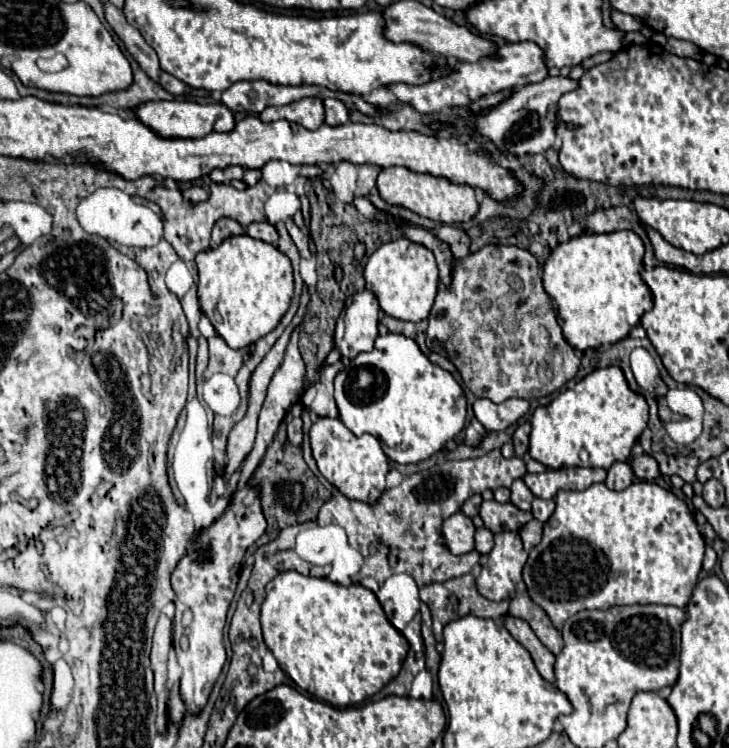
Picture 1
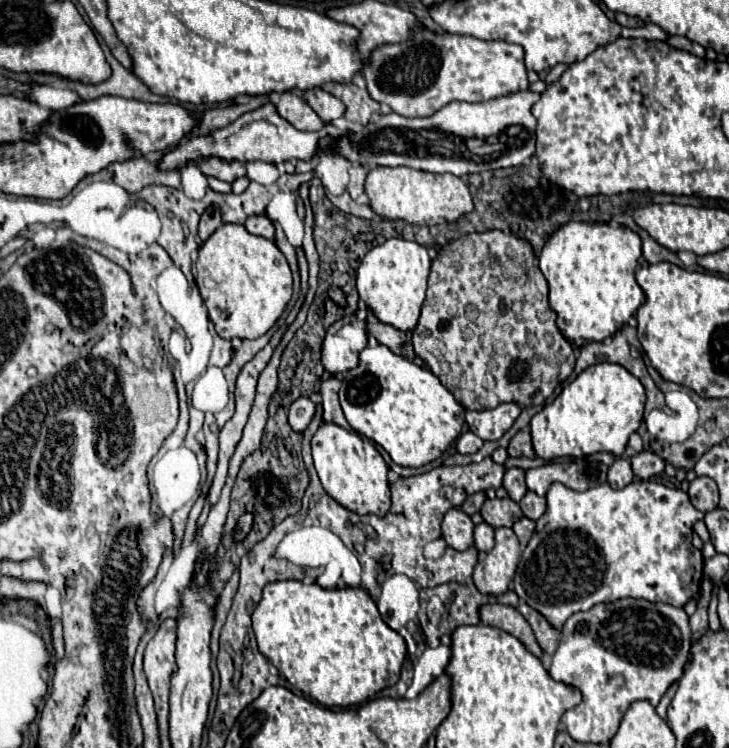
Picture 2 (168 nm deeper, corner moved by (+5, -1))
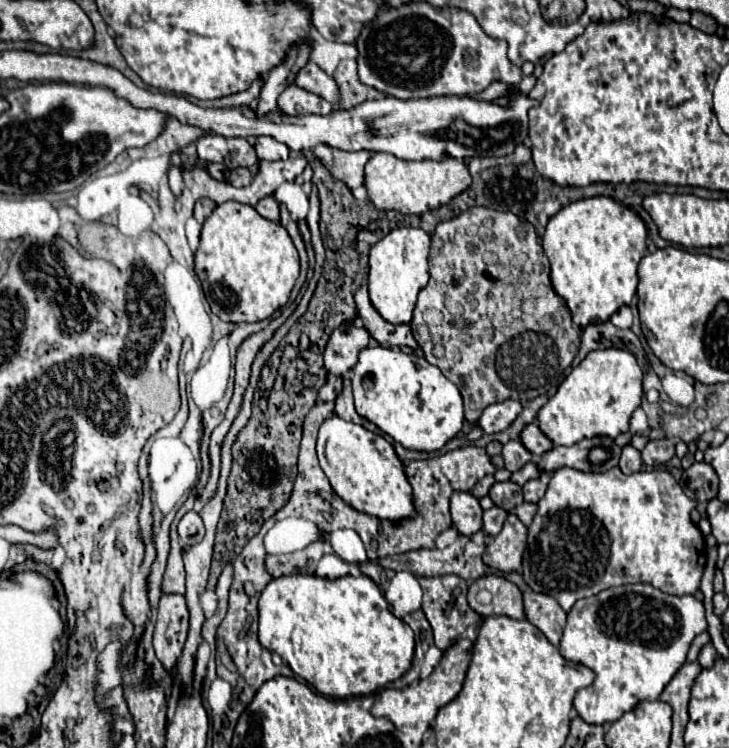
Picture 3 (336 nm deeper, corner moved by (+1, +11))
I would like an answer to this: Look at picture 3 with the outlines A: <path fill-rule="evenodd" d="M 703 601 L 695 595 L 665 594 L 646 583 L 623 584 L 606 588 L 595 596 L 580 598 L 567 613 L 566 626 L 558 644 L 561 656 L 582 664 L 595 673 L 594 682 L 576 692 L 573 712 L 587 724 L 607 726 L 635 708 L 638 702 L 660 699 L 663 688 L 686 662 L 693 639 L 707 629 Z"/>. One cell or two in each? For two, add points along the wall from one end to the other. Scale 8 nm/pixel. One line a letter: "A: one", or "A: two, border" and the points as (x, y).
A: one

